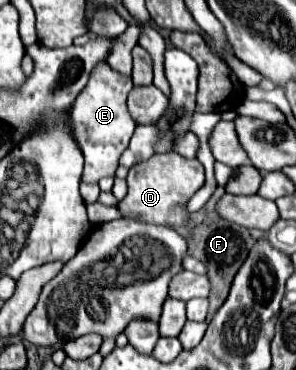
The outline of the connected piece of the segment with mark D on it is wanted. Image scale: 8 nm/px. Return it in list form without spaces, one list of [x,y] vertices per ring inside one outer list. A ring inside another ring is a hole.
[[[163,154],[137,164],[127,174],[129,192],[119,202],[119,210],[125,218],[137,218],[163,226],[185,226],[187,210],[183,204],[205,184],[205,170],[199,160],[187,160],[179,154]]]

